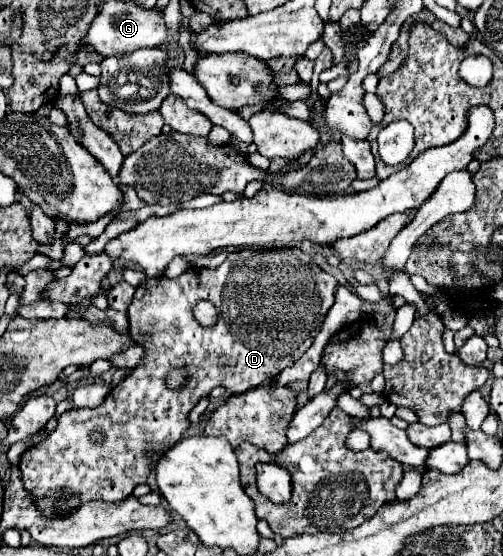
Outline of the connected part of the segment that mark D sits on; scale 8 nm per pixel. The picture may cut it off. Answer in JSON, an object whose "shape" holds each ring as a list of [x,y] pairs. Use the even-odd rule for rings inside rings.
{"shape":[[[245,248],[245,250],[237,250],[237,252],[231,252],[227,256],[227,260],[215,268],[215,270],[209,270],[209,268],[189,268],[183,276],[179,278],[147,278],[143,280],[139,286],[137,286],[137,292],[135,292],[135,298],[129,306],[129,334],[131,338],[145,348],[145,356],[141,358],[141,364],[137,364],[129,376],[119,382],[111,392],[109,396],[103,400],[103,404],[99,408],[93,408],[93,410],[69,410],[65,414],[59,416],[57,420],[57,428],[47,436],[43,438],[39,444],[35,444],[33,448],[25,450],[23,456],[21,456],[21,462],[19,462],[19,468],[23,472],[23,480],[25,480],[25,488],[33,494],[33,498],[37,502],[41,502],[47,510],[47,514],[53,514],[53,512],[67,512],[67,510],[73,510],[79,502],[85,502],[85,500],[103,500],[103,502],[119,502],[119,500],[125,500],[127,496],[131,496],[133,488],[137,484],[143,484],[151,472],[151,468],[155,466],[157,462],[157,456],[165,450],[165,448],[171,448],[173,444],[179,442],[179,438],[185,434],[187,426],[189,426],[189,420],[187,420],[187,414],[189,410],[203,398],[203,396],[209,396],[209,392],[215,388],[215,386],[223,386],[227,388],[231,394],[241,394],[241,392],[247,392],[251,388],[257,388],[261,384],[267,384],[271,378],[275,378],[285,366],[291,366],[295,360],[299,360],[303,356],[303,352],[311,346],[313,338],[317,336],[317,332],[321,330],[321,324],[327,316],[327,310],[333,306],[333,294],[335,294],[335,288],[337,288],[337,280],[323,272],[309,254],[301,252],[299,248]],[[199,300],[209,300],[213,302],[213,306],[217,308],[217,324],[213,328],[201,328],[199,322],[193,318],[193,306],[199,302]],[[173,370],[185,370],[187,372],[187,382],[185,386],[177,388],[177,390],[171,390],[167,388],[167,374],[173,372]],[[91,430],[101,430],[105,432],[105,440],[99,442],[99,444],[93,444],[89,440],[89,432]]]}

